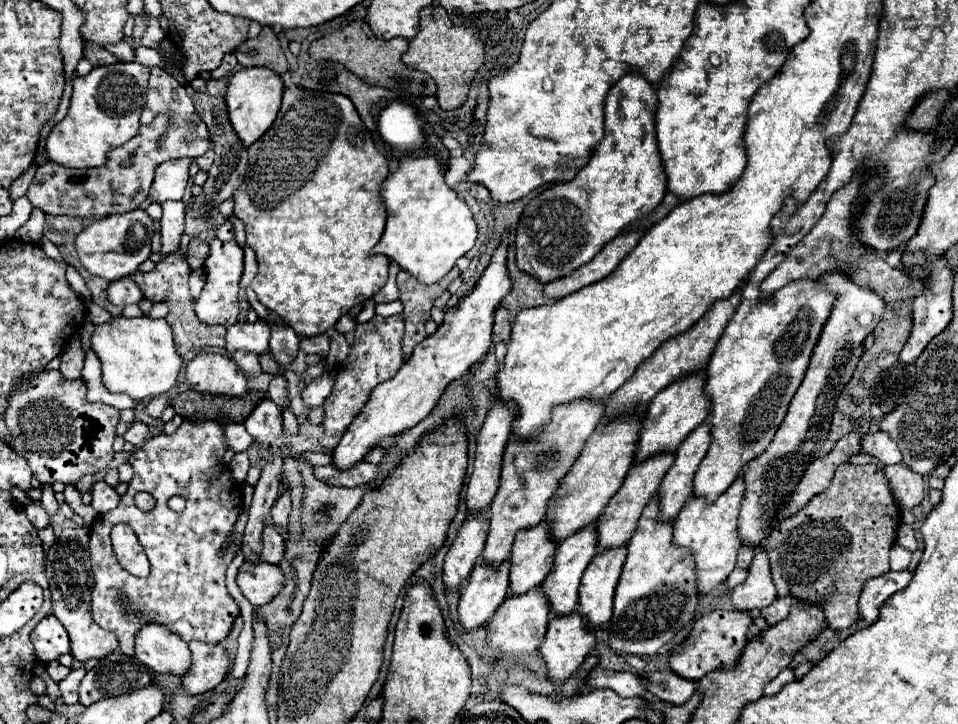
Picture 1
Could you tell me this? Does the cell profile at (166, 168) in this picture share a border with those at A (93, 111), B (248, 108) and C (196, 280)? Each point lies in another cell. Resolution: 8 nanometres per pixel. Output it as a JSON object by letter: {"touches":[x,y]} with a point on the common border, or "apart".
{"A":"apart","B":"apart","C":"apart"}

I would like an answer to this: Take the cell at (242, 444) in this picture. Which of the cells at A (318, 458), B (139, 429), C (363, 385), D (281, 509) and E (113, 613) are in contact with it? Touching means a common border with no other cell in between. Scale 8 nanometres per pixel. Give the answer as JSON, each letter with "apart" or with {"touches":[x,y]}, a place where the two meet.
{"A":"apart","B":"apart","C":"apart","D":"apart","E":{"touches":[224,438]}}

